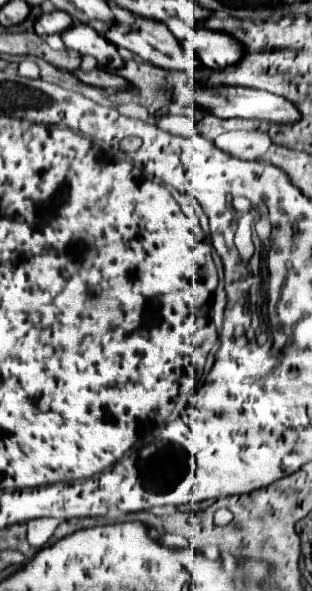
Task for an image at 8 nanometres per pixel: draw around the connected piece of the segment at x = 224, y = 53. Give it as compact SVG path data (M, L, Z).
M189 27L185 39L181 39L179 43L183 49L193 49L205 67L217 71L235 65L243 55L243 47L237 39L229 37L227 33L209 31L209 29Z

